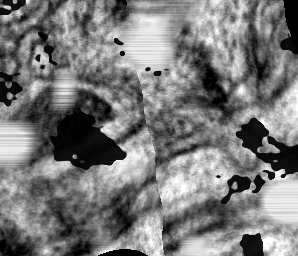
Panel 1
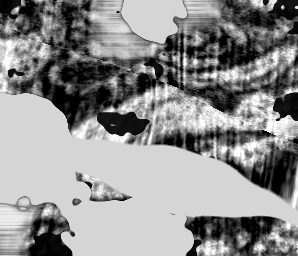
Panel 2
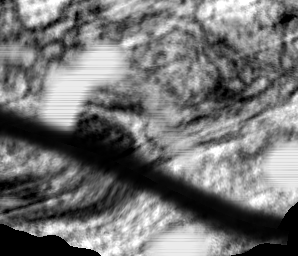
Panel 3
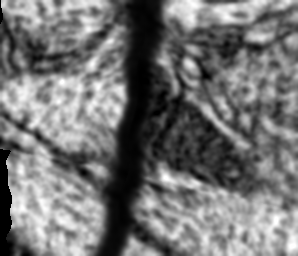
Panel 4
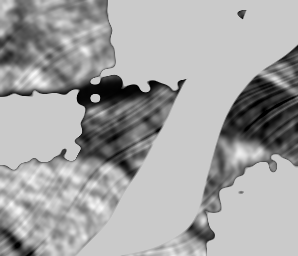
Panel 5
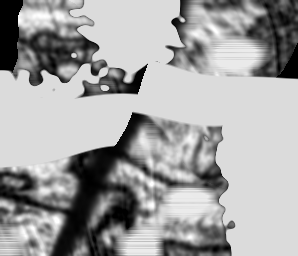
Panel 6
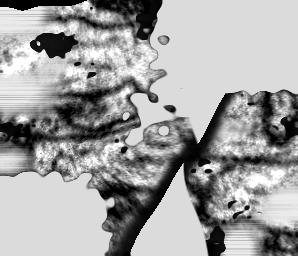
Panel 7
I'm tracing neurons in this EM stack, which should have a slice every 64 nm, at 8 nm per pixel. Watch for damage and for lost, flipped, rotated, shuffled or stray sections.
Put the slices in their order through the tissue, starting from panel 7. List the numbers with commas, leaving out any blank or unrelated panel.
7, 6, 2, 3, 1, 5, 4

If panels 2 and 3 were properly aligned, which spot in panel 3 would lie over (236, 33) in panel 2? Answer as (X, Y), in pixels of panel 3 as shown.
(229, 75)

